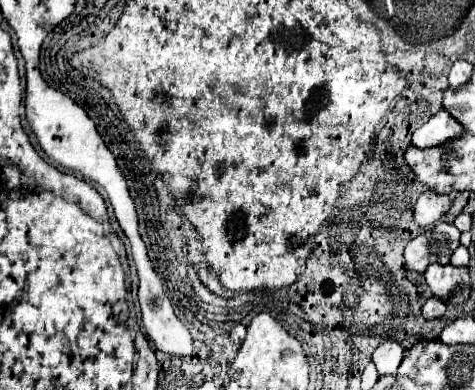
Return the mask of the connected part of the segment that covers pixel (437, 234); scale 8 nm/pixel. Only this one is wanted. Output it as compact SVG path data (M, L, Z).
M441 222L429 232L423 232L421 236L413 238L405 246L405 262L407 268L421 272L427 270L429 264L449 264L451 254L459 246L459 230L453 224Z

